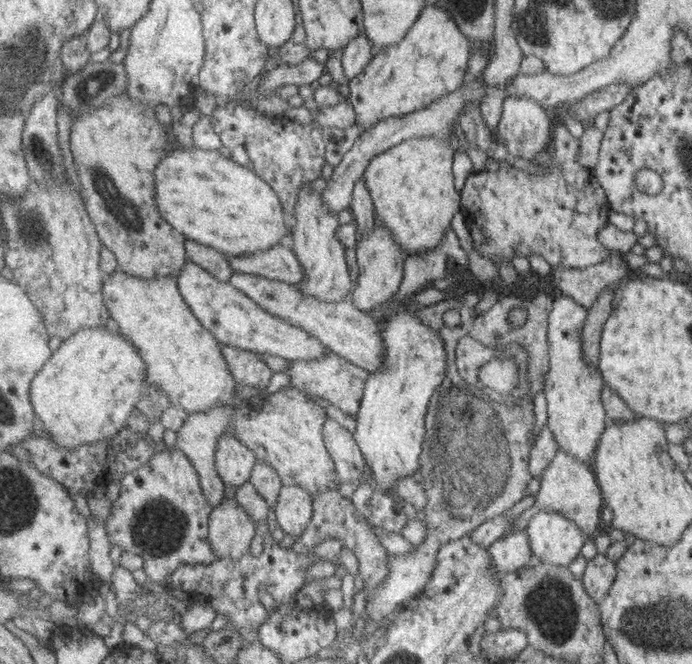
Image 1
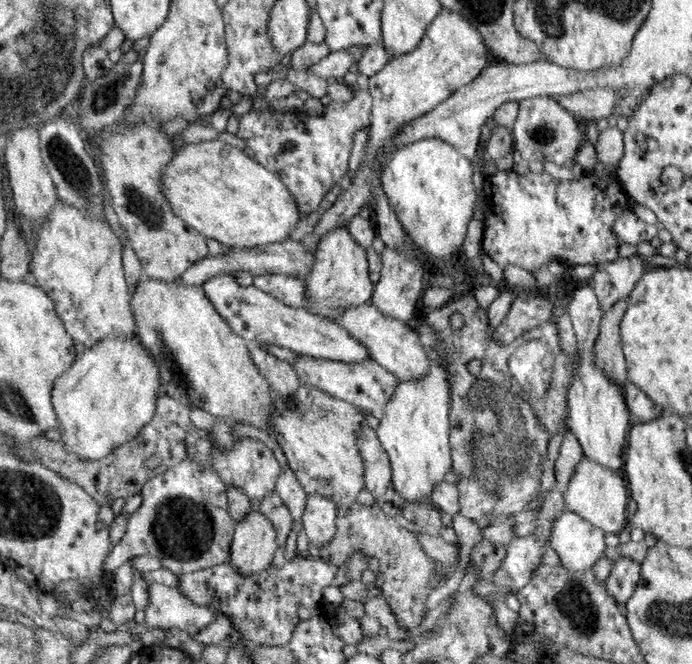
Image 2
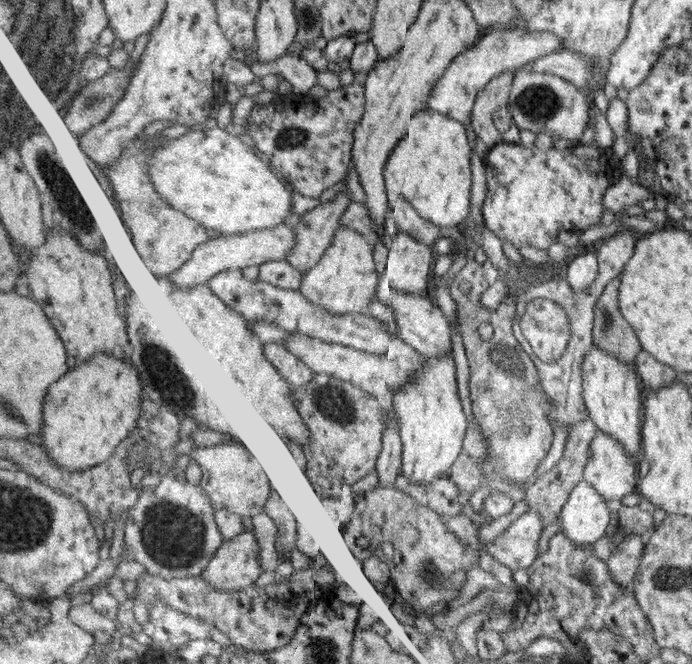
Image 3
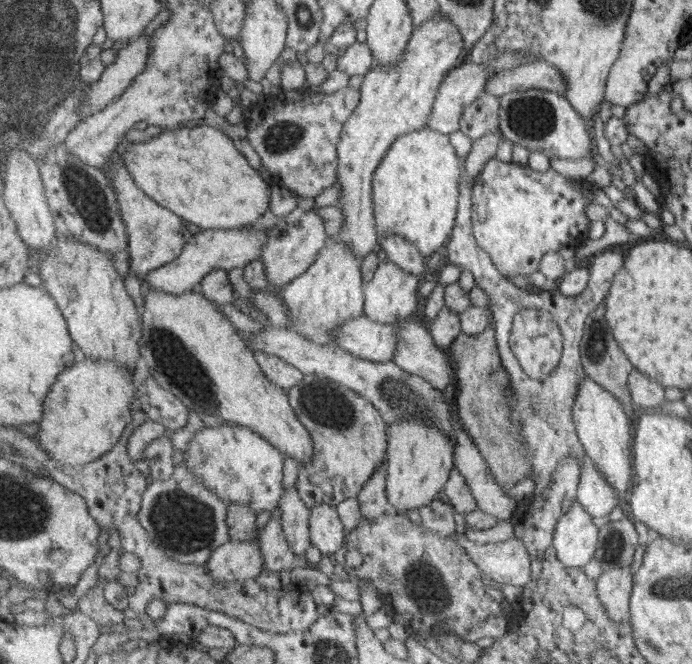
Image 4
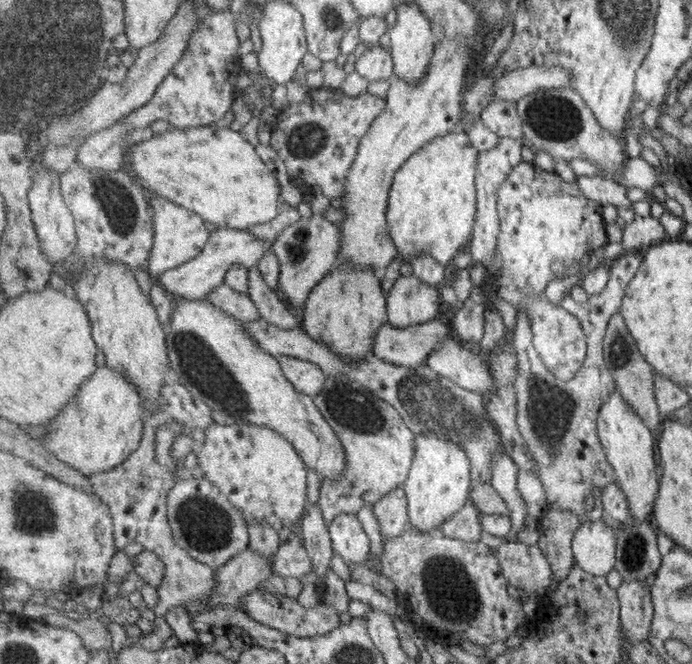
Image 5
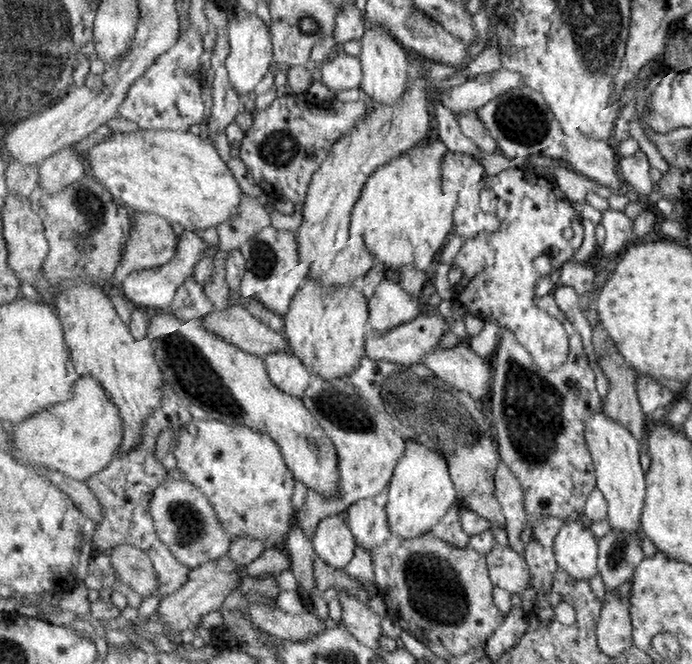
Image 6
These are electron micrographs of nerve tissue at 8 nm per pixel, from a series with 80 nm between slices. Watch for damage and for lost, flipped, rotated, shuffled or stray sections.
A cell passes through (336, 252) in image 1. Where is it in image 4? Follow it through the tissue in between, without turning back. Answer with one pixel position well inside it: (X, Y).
(332, 291)

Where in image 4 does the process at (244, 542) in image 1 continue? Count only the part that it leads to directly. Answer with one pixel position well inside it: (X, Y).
(234, 562)

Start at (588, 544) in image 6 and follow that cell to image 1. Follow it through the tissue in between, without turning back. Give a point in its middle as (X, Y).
(554, 538)

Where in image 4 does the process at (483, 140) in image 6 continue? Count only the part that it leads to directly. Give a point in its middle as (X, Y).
(483, 117)

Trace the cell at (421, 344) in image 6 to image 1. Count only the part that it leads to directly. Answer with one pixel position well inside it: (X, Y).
(236, 321)

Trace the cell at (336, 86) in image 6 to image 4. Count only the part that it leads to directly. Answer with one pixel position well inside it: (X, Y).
(358, 60)

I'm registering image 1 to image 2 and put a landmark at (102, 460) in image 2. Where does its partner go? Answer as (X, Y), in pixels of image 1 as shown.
(77, 460)

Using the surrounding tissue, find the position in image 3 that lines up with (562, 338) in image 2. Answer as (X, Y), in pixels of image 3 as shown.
(569, 302)

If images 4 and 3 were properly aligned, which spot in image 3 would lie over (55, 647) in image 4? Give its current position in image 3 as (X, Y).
(47, 660)

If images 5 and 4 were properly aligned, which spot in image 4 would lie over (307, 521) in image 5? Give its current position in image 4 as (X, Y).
(285, 521)

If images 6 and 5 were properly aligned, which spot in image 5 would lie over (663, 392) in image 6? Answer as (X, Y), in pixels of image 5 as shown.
(680, 396)

